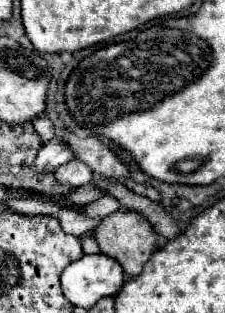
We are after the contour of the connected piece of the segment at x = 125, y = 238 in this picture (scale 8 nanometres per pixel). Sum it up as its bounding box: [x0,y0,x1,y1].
[94,209,156,277]

